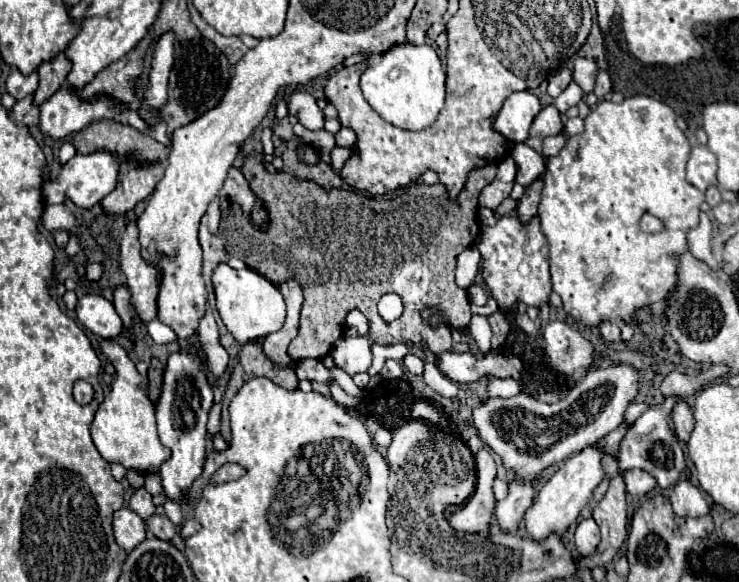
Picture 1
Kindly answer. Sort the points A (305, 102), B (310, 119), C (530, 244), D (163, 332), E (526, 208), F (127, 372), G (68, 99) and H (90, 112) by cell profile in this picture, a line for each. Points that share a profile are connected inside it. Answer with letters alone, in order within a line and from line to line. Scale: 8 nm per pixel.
A B
C
D
E
F
G H

